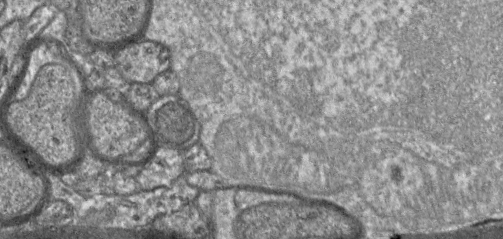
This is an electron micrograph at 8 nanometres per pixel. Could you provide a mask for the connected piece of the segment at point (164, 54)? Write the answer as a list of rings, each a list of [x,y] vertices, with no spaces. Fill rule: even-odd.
[[[144,40],[115,55],[114,67],[130,84],[152,84],[158,75],[170,70],[169,52],[155,42]]]

